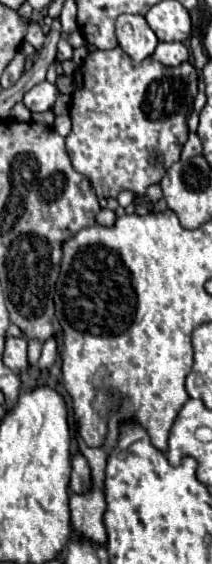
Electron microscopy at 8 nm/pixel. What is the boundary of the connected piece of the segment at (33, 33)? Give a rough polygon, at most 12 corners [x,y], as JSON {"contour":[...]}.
{"contour":[[31,22],[25,40],[41,50],[45,34],[41,26]]}

